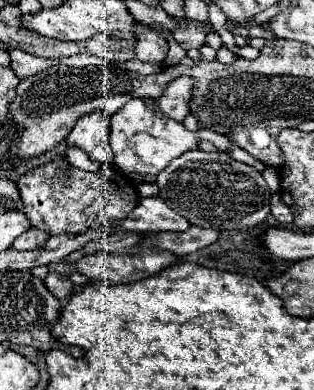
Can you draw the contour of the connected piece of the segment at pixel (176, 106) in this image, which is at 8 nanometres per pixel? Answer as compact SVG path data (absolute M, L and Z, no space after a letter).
M177 77L169 83L165 95L159 99L159 107L167 117L181 123L189 115L189 101L193 91L193 79L191 77Z

